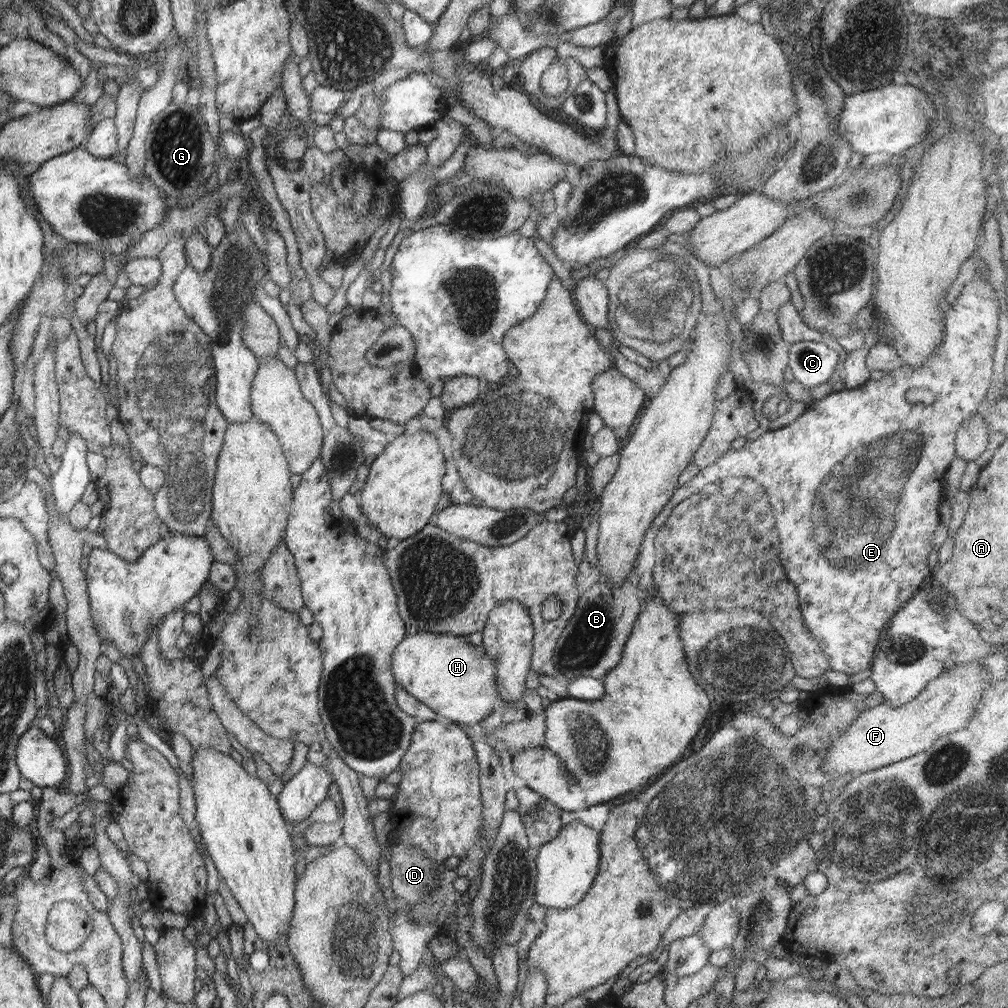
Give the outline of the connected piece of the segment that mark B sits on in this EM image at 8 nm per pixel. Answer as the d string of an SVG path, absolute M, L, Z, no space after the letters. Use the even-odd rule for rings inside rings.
M638 560L618 588L612 590L608 578L602 577L588 592L579 596L576 612L560 635L552 658L558 672L569 680L578 677L601 679L621 662L632 627L644 608L644 598L638 594L637 563Z

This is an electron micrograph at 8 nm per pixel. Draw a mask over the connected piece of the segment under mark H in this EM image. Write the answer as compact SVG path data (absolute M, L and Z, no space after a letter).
M407 634L392 654L391 669L397 686L429 706L444 721L478 727L480 720L500 704L495 663L482 646L468 643L466 636Z

